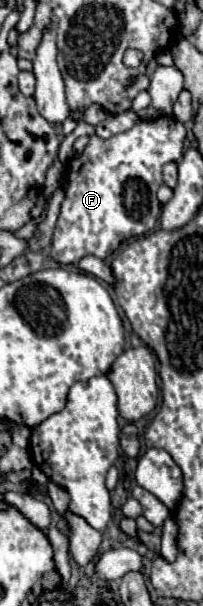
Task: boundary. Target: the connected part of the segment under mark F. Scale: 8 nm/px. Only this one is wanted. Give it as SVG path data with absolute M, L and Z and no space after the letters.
M172 117L140 119L132 129L110 139L90 137L82 155L70 161L66 199L52 235L50 259L58 265L78 263L86 255L106 259L124 239L148 233L160 217L156 189L162 185L162 167L182 159L186 127Z

